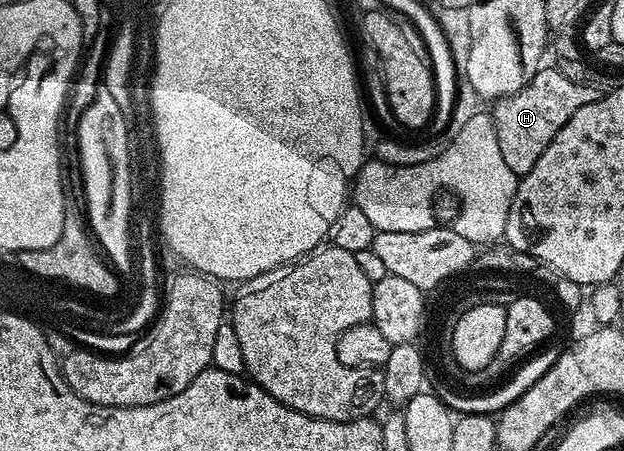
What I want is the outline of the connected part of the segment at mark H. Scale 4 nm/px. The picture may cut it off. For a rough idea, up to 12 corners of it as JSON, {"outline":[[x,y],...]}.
{"outline":[[542,68],[491,111],[510,172],[534,168],[598,92]]}

